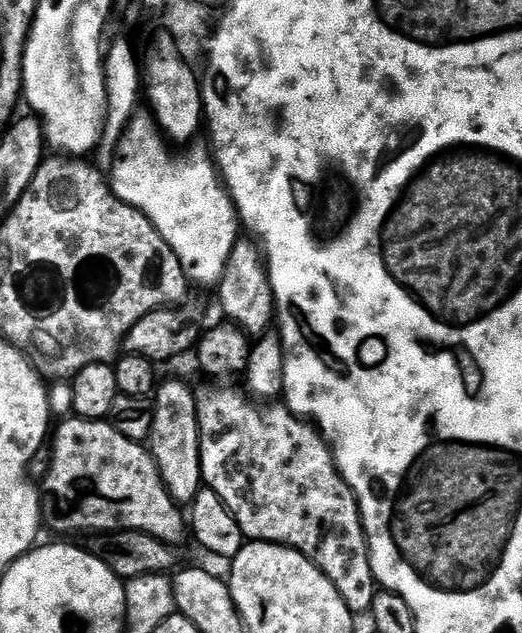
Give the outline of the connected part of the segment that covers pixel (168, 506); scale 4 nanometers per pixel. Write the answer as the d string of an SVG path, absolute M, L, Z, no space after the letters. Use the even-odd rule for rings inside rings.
M70 417L63 424L56 426L53 431L53 450L51 452L51 464L49 465L49 473L42 476L41 479L41 515L47 523L55 531L95 531L94 533L118 533L125 531L144 531L153 537L157 537L163 543L179 545L183 538L188 538L189 523L179 510L180 504L177 503L173 496L167 491L166 483L162 479L158 465L155 462L150 450L142 442L125 437L121 433L117 433L117 429L113 429L110 421L102 419L81 419L78 417Z

